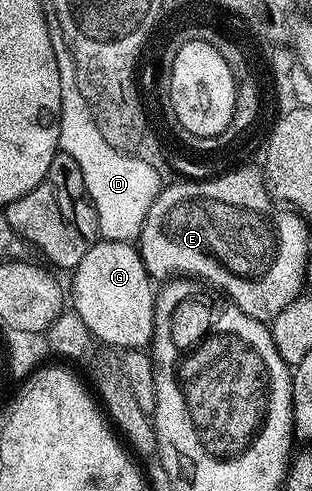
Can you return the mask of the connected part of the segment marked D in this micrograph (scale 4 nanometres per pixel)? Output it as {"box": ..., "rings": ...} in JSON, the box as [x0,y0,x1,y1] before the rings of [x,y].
{"box":[50,30,164,242],"rings":[[[57,30],[51,31],[50,37],[52,50],[56,54],[56,67],[60,70],[58,147],[61,152],[68,154],[68,158],[72,158],[72,162],[76,162],[76,166],[80,166],[80,174],[84,174],[86,193],[90,205],[96,210],[99,237],[116,242],[137,241],[142,233],[144,218],[148,218],[148,210],[152,210],[152,202],[156,202],[158,193],[164,187],[164,180],[158,177],[153,163],[116,150],[106,141],[104,134],[100,134],[100,126],[96,126],[92,110],[84,94],[80,94],[80,86],[76,82],[76,62],[72,62],[68,41]]]}

